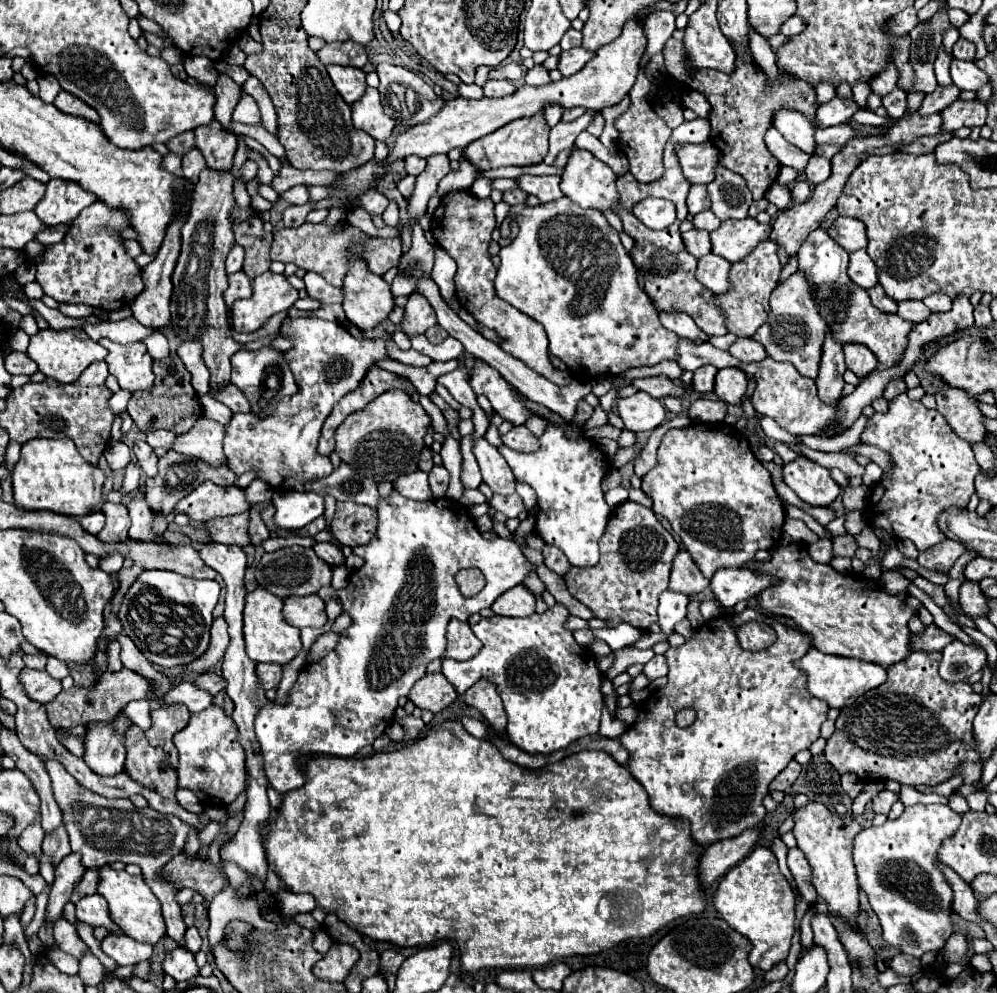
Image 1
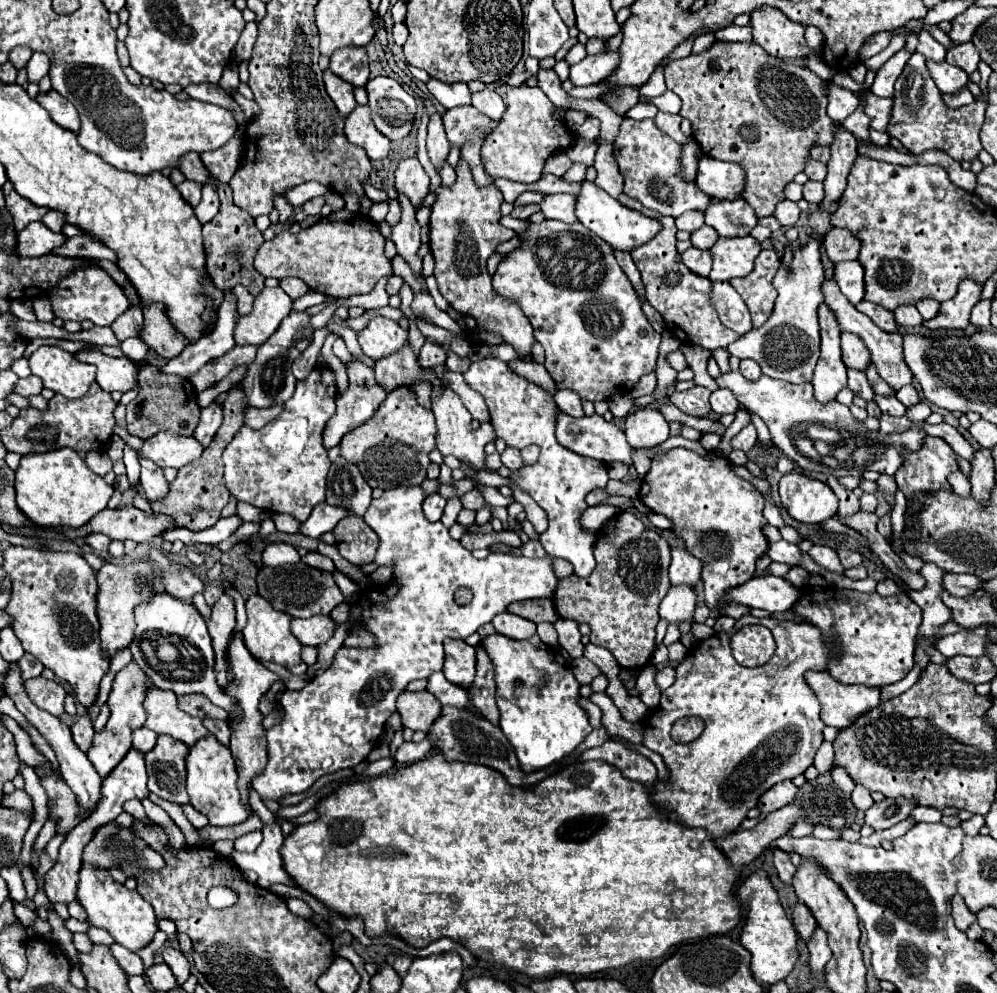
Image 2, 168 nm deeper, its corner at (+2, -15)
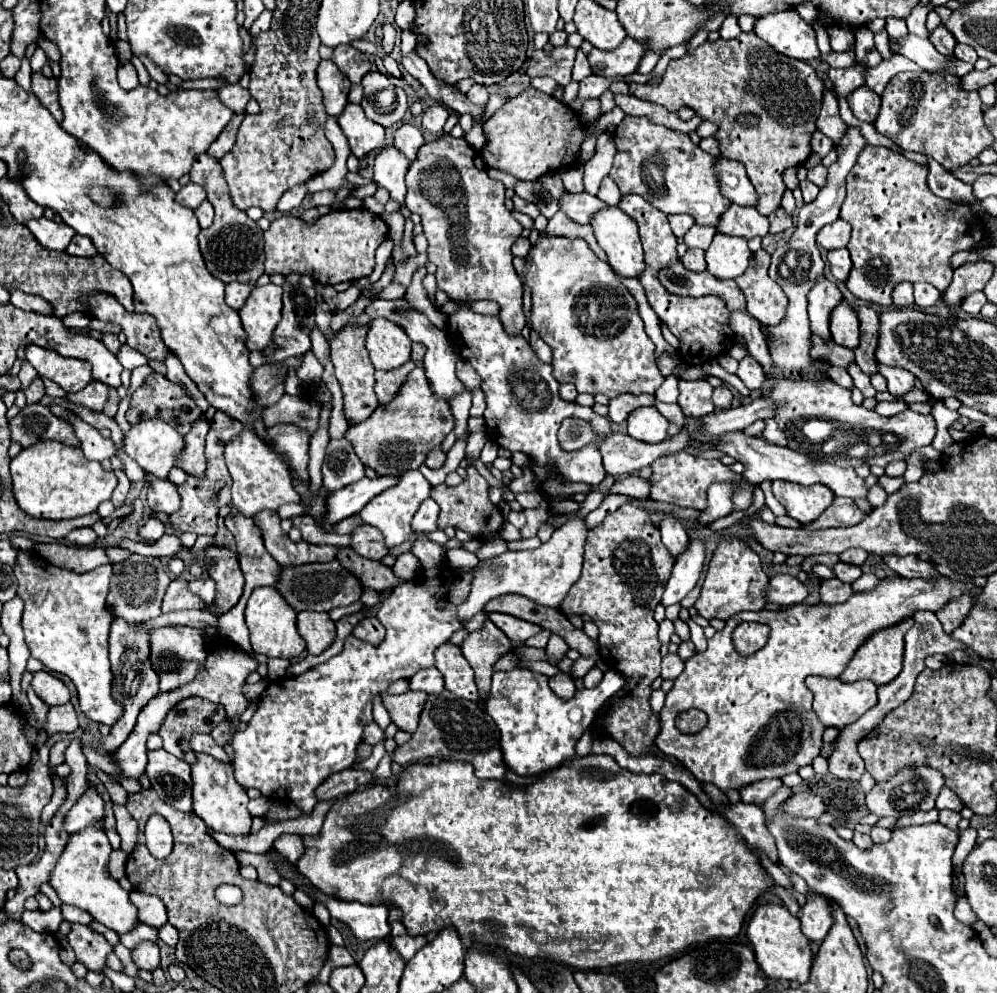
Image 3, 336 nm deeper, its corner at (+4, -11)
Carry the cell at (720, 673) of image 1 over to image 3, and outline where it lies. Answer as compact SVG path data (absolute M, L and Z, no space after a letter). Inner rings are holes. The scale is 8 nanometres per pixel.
M887 576L879 580L879 584L869 592L853 592L851 598L843 604L793 604L781 610L739 612L727 620L723 630L715 632L703 654L693 654L689 660L685 660L685 670L679 674L679 678L675 678L675 684L665 700L665 708L661 710L661 734L657 736L655 744L663 754L677 758L687 770L693 772L697 780L711 782L721 790L737 790L755 780L783 778L789 772L797 772L799 768L809 766L821 754L821 736L825 732L825 726L819 722L813 710L813 694L805 684L807 676L817 674L825 678L839 678L857 648L869 640L871 634L895 626L901 620L913 618L913 614L919 610L937 612L949 600L955 600L963 594L979 596L979 592L981 590L977 586L953 580L949 576L937 576L937 580L905 580L901 576ZM739 622L767 622L771 628L767 644L755 654L737 654L731 634ZM689 708L703 710L709 716L707 726L697 734L683 734L675 726L675 716Z

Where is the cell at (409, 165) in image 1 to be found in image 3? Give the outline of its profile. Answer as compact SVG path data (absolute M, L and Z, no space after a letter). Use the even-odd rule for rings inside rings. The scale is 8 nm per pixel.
M403 124L397 128L395 132L395 146L409 158L409 162L413 162L413 158L417 156L417 150L425 144L423 134L417 126L413 124Z

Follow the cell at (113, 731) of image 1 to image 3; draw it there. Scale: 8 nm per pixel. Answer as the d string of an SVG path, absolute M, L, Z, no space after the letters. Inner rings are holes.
M115 618L109 632L109 660L113 672L113 698L125 706L125 714L111 728L111 734L103 736L101 746L105 752L117 750L127 740L143 706L159 694L159 676L149 660L149 630L141 630L139 624L125 624L125 620Z

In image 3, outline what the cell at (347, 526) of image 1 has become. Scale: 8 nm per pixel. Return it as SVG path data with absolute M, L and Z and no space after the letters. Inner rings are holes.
M363 524L351 534L351 548L371 560L381 560L385 554L389 554L389 548L385 548L383 536L377 528Z

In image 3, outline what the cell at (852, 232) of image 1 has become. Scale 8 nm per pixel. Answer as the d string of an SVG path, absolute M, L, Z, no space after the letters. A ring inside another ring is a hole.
M835 220L827 226L823 226L817 234L817 242L825 248L825 250L837 250L837 248L845 248L851 236L851 228L845 220Z

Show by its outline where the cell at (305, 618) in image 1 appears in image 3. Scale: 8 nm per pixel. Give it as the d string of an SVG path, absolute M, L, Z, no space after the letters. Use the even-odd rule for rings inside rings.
M309 610L299 612L297 628L301 638L307 642L309 654L321 654L335 640L333 620L329 618L327 612L309 612Z

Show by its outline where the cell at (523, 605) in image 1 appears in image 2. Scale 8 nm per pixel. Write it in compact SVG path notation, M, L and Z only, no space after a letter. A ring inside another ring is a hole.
M501 612L499 616L495 616L491 620L493 628L503 634L503 636L509 636L509 638L515 638L515 640L525 640L525 638L531 638L535 634L535 622L531 620L523 620L523 618L517 618L515 614L511 612Z

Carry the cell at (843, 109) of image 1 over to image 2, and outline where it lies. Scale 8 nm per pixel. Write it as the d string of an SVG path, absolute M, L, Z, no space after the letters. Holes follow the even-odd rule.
M831 84L827 116L829 116L833 122L843 124L843 120L857 108L857 104L859 104L859 98L857 98L855 92L849 92L849 90L843 90L843 88Z

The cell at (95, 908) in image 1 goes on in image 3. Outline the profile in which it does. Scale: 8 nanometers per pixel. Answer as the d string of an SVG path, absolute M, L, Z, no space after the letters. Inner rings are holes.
M53 906L47 912L43 912L43 910L35 910L35 912L25 910L21 914L21 920L25 920L25 924L31 926L33 930L37 930L37 932L51 932L51 934L55 934L59 924L63 922L63 916L61 916L61 910Z

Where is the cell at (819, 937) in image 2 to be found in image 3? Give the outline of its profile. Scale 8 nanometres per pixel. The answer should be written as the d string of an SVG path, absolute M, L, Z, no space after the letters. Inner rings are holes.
M809 894L805 906L801 908L799 920L803 934L813 942L821 942L833 926L831 900L823 894Z

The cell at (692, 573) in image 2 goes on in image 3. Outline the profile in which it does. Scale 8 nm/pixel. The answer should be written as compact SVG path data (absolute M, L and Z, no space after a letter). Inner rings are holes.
M665 516L659 524L659 532L661 532L661 540L663 540L665 548L673 556L679 556L685 550L689 536L687 536L683 524L675 516Z

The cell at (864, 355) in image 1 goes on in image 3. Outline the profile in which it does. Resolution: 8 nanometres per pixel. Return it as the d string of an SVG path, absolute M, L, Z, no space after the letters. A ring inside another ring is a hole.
M841 300L837 308L833 308L829 318L829 328L837 344L847 346L851 350L859 346L859 320L847 300Z

